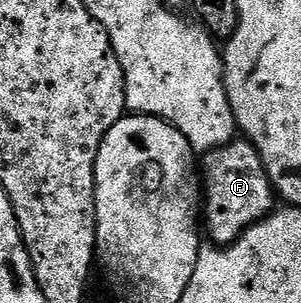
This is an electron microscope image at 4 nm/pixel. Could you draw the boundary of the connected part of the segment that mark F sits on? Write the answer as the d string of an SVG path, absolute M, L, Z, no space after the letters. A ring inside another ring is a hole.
M236 138L231 143L217 150L206 153L201 160L201 216L205 221L205 232L211 235L210 243L215 246L226 246L235 243L247 228L253 227L258 220L264 220L277 208L275 189L267 176L259 152L246 138Z

